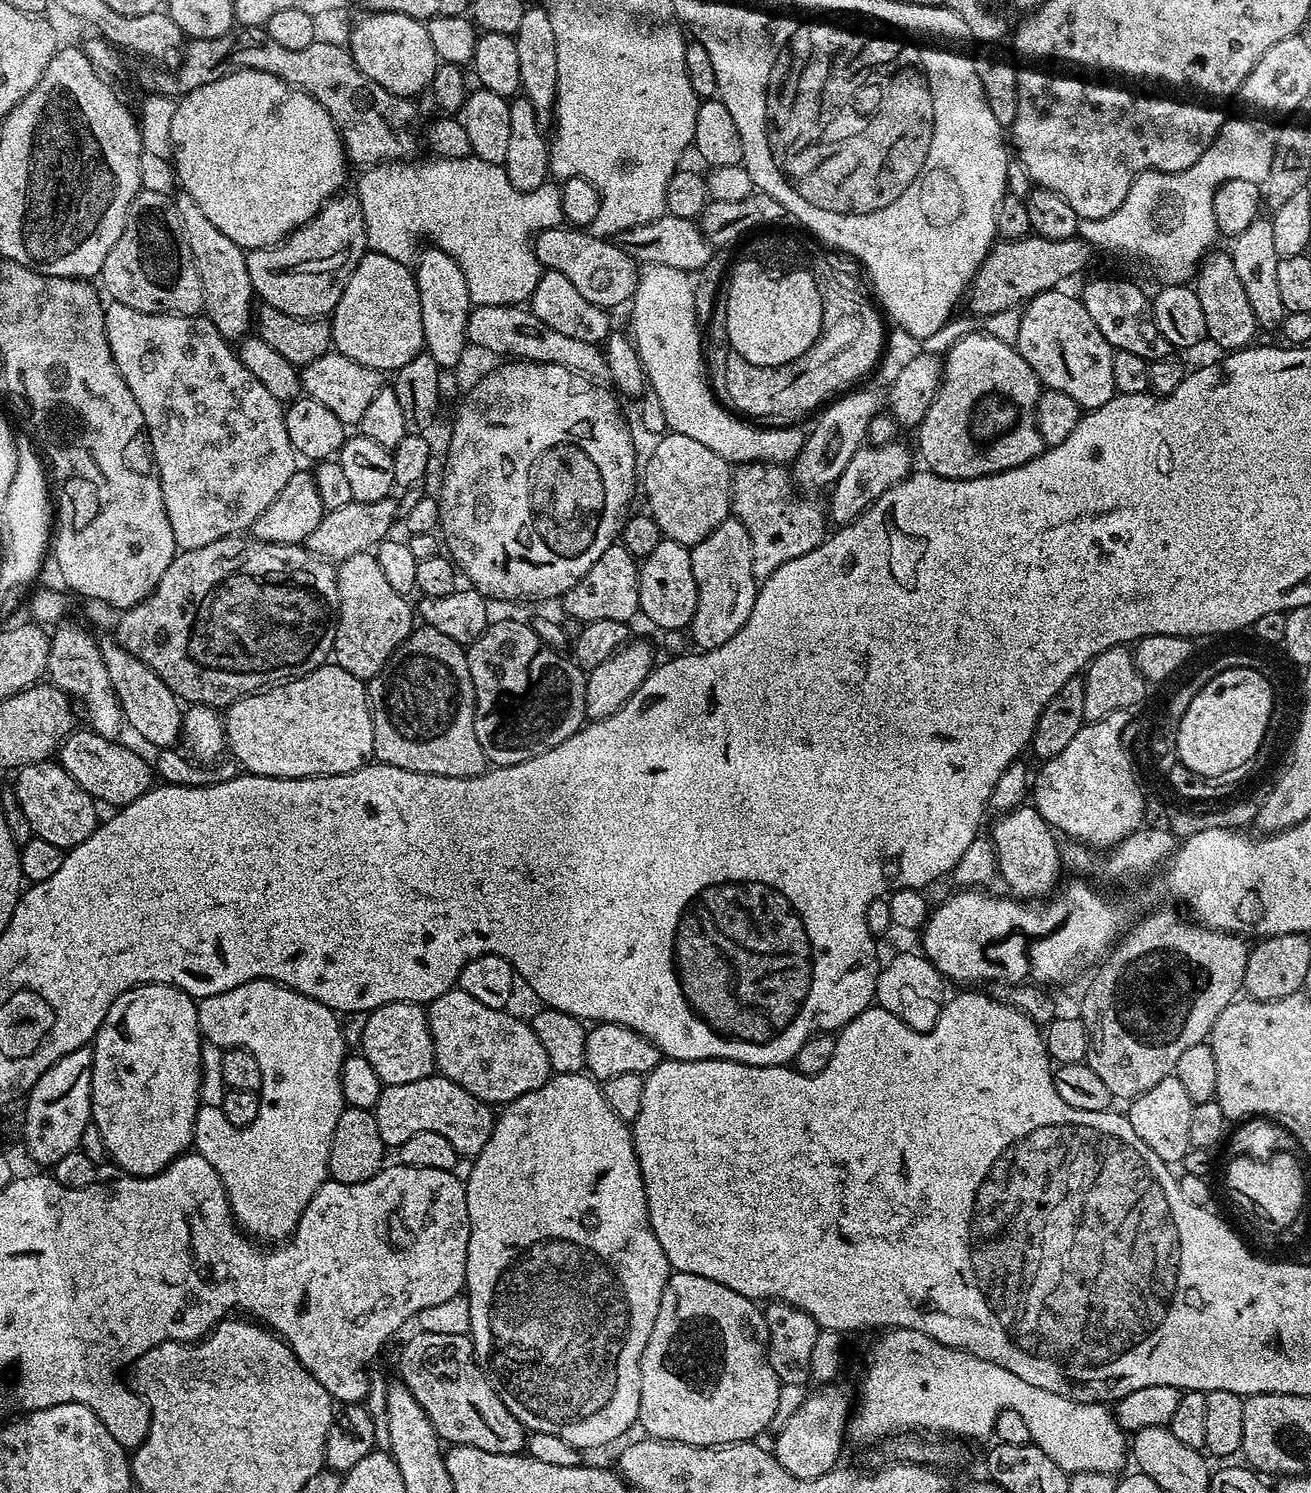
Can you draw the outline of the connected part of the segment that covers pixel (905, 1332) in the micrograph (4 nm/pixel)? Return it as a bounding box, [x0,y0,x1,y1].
[847,1328,1130,1474]

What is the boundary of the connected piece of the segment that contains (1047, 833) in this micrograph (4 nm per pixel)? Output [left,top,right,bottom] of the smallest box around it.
[990,806,1062,898]

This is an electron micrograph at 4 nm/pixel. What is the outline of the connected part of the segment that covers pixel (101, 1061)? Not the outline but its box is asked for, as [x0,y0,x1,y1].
[90,984,202,1176]

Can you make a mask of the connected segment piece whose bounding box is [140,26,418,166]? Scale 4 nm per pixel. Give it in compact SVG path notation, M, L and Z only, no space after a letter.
M236 26L218 38L189 39L175 69L176 76L171 76L171 71L161 70L156 66L144 66L140 72L140 84L145 88L145 93L175 97L176 92L187 94L237 68L274 74L274 78L282 78L282 82L310 94L310 98L317 100L326 114L330 114L340 140L344 143L344 155L353 165L404 162L417 155L417 101L406 96L394 96L378 86L378 82L366 78L366 74L358 70L352 53L343 43L331 44L324 38L317 38L313 44L302 50L286 50L286 46L274 42L274 38L270 38L263 27Z

